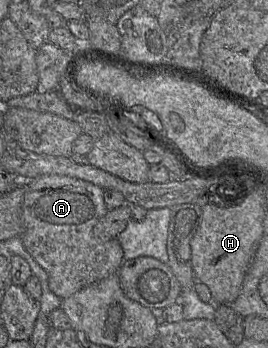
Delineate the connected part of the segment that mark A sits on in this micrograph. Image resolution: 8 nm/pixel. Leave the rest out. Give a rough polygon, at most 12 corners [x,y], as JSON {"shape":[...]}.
{"shape":[[25,181],[20,238],[62,300],[116,273],[103,188]]}

